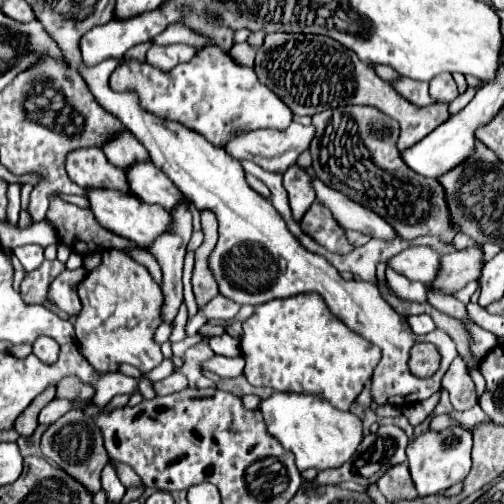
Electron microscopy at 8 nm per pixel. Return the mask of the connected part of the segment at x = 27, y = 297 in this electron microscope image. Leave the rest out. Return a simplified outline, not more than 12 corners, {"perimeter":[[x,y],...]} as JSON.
{"perimeter":[[44,260],[28,272],[20,294],[26,304],[48,304],[48,284],[66,266]]}

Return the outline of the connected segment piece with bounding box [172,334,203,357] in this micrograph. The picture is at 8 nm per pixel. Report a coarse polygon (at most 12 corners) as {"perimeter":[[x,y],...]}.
{"perimeter":[[199,334],[172,345],[173,354],[182,357],[188,348],[200,342]]}

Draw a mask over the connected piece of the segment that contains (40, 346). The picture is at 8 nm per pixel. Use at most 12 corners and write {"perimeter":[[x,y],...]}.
{"perimeter":[[40,336],[34,342],[34,354],[42,362],[58,360],[58,342]]}

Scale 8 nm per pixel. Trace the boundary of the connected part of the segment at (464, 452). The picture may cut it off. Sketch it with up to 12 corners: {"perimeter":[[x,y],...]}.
{"perimeter":[[424,432],[406,448],[418,496],[470,472],[472,434]]}

